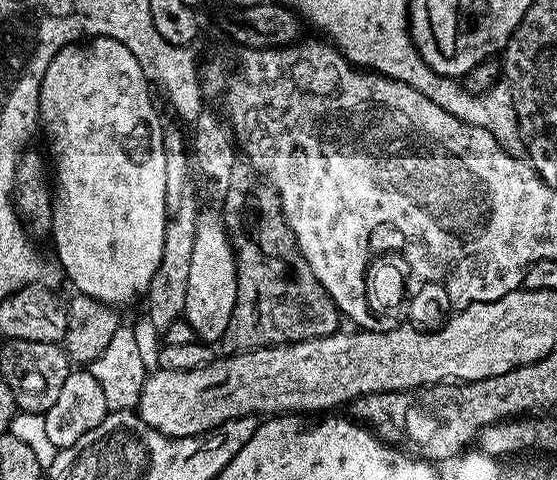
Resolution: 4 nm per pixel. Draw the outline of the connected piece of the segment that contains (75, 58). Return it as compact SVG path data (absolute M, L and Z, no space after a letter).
M92 37L87 41L81 41L79 43L72 43L68 47L62 48L57 55L54 57L54 61L50 61L50 65L46 69L46 77L42 77L42 85L40 86L40 117L38 120L39 126L44 127L44 135L48 138L48 151L47 154L50 156L51 166L54 168L54 198L52 200L52 229L50 232L50 240L56 246L56 259L55 262L58 264L60 262L60 267L62 270L68 274L68 279L70 282L76 286L75 290L81 295L89 295L91 299L97 299L99 303L107 303L109 305L117 305L116 303L128 303L131 299L136 299L147 292L150 281L154 277L154 273L158 269L158 261L162 261L162 245L164 244L164 238L166 237L166 229L168 228L168 221L170 218L170 212L168 206L166 205L166 153L164 152L164 128L165 124L160 123L160 115L156 112L156 107L152 104L153 92L150 90L150 84L147 79L145 79L142 69L138 65L138 61L134 57L134 53L130 53L130 49L126 49L126 45L122 45L118 41L113 39L106 39L103 37Z

